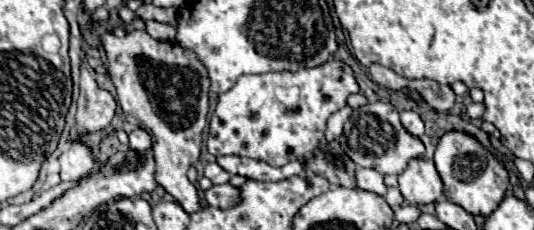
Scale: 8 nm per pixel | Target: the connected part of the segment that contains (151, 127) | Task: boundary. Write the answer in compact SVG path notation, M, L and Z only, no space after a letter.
M134 30L128 32L126 38L116 38L112 32L100 34L100 44L108 58L108 74L112 78L112 84L118 92L118 104L122 106L124 114L134 118L150 136L152 136L152 150L154 150L154 162L156 162L156 182L176 198L182 208L192 214L194 210L200 210L200 196L194 184L188 182L186 172L192 164L196 164L200 156L202 146L202 128L206 126L206 116L210 108L208 92L210 92L210 78L206 66L200 62L200 58L188 50L182 48L176 42L170 40L154 40L146 30Z

